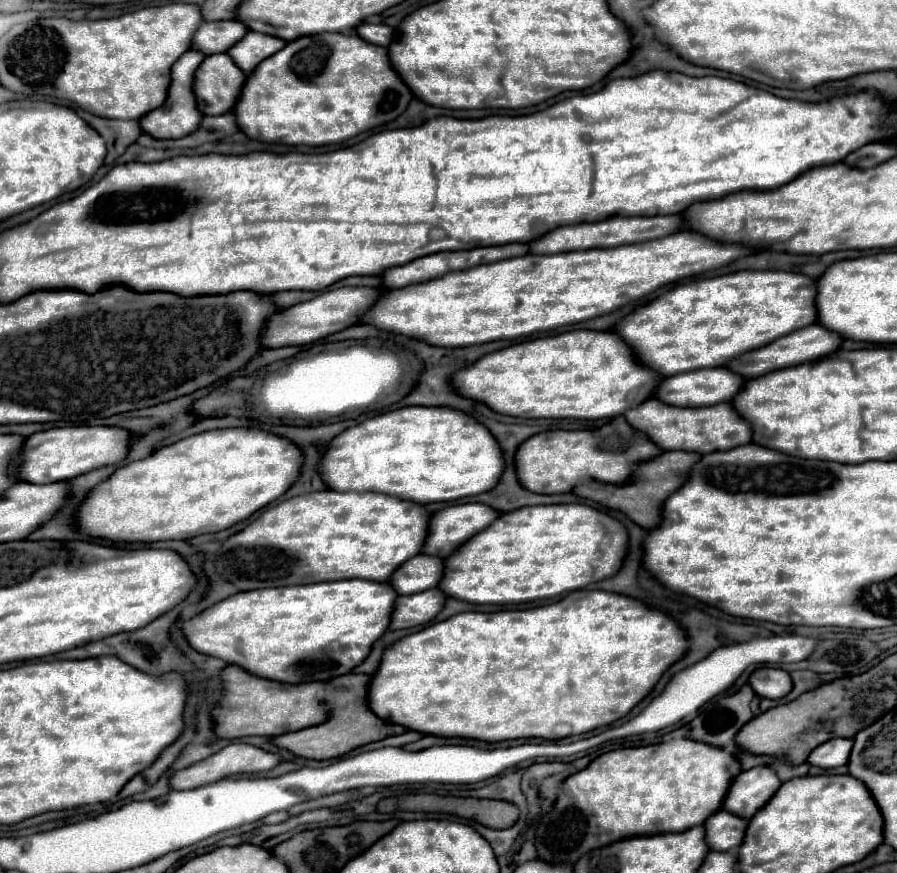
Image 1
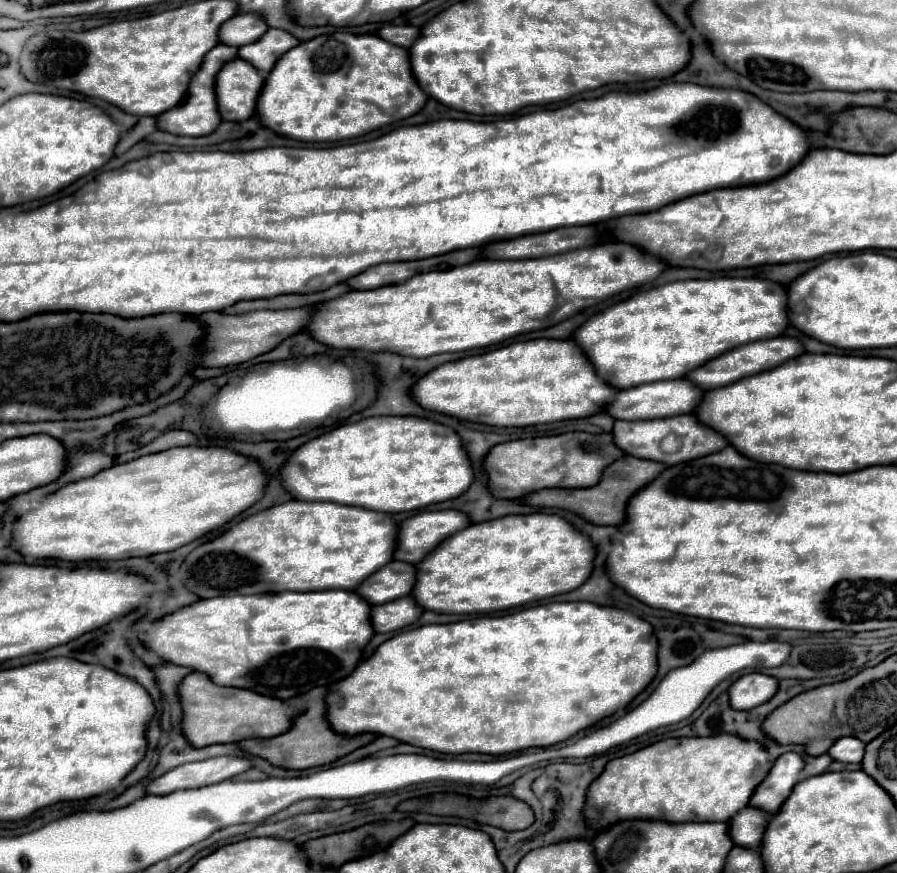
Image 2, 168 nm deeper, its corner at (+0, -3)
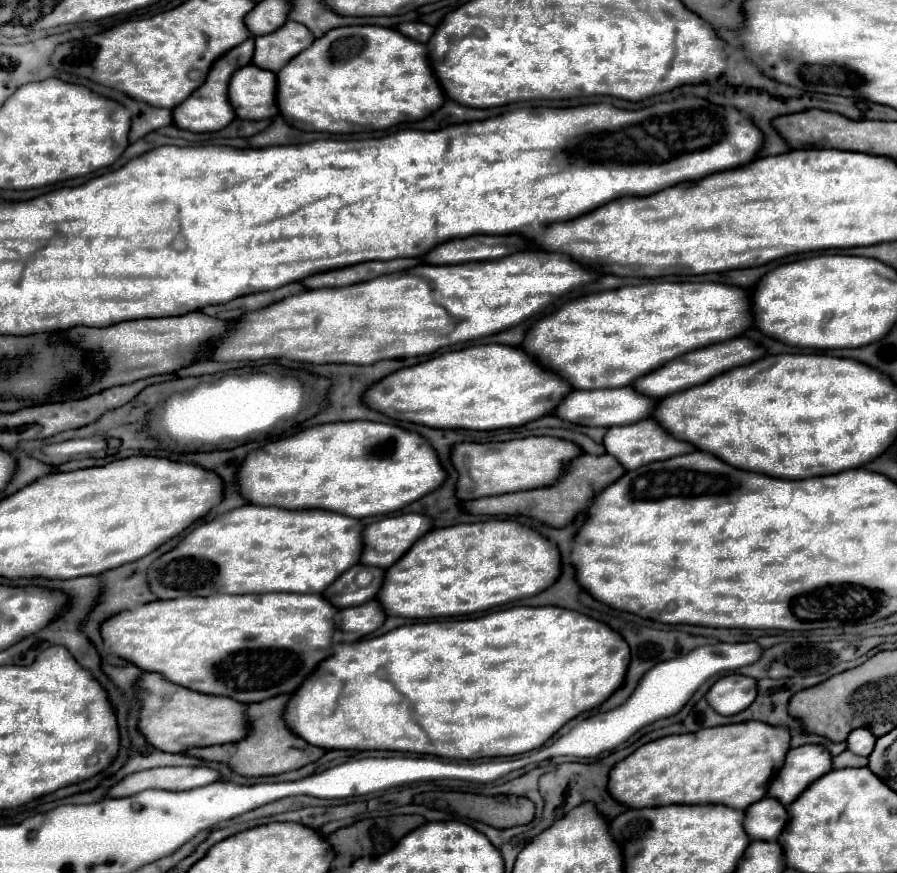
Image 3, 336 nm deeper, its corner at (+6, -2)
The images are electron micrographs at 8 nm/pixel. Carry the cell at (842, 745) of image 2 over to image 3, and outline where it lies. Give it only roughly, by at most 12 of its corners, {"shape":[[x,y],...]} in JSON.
{"shape":[[858,728],[850,732],[846,750],[858,756],[868,756],[876,738]]}

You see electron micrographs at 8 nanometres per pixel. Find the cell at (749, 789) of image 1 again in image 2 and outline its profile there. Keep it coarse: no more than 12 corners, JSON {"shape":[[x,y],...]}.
{"shape":[[798,753],[776,759],[750,805],[778,813],[802,781]]}

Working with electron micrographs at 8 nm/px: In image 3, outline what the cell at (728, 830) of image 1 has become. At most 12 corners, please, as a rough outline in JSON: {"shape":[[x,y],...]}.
{"shape":[[762,798],[744,810],[752,840],[774,842],[788,820],[786,808]]}

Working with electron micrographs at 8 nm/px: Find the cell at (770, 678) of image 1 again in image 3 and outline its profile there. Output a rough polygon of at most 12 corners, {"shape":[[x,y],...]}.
{"shape":[[730,674],[708,690],[716,712],[732,716],[756,700],[758,680]]}

